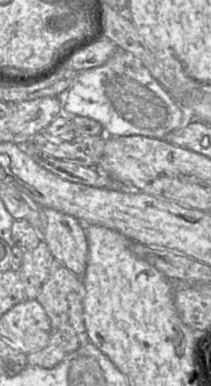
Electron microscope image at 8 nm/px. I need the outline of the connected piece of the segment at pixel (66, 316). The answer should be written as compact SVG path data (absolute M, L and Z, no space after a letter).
M53 258L48 277L36 298L50 319L51 336L44 349L26 354L28 366L54 368L68 355L90 342L84 322L84 298L85 288L82 277L78 277L60 261Z

